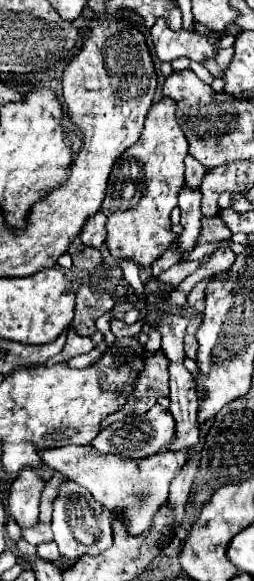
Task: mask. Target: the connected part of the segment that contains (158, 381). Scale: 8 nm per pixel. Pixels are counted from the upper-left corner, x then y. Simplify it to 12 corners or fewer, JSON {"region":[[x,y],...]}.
{"region":[[162,351],[146,359],[128,403],[102,427],[128,413],[148,411],[168,397],[168,361]]}

